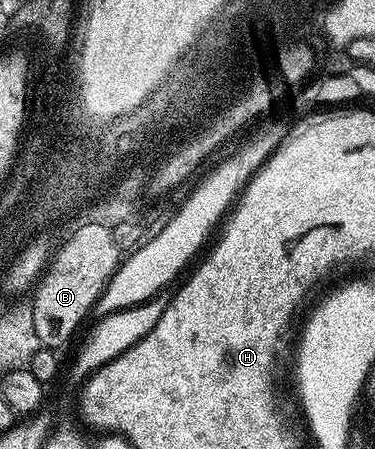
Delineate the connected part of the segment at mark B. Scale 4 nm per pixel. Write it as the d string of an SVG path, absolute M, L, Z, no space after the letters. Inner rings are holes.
M81 224L74 229L75 232L67 238L63 246L57 249L49 263L48 269L38 282L33 291L32 311L35 316L36 334L39 335L39 342L42 346L55 350L61 349L61 344L66 344L74 336L74 331L82 324L82 319L93 313L94 304L101 298L106 284L114 276L114 271L118 269L120 263L120 245L114 235L113 227L102 224Z

